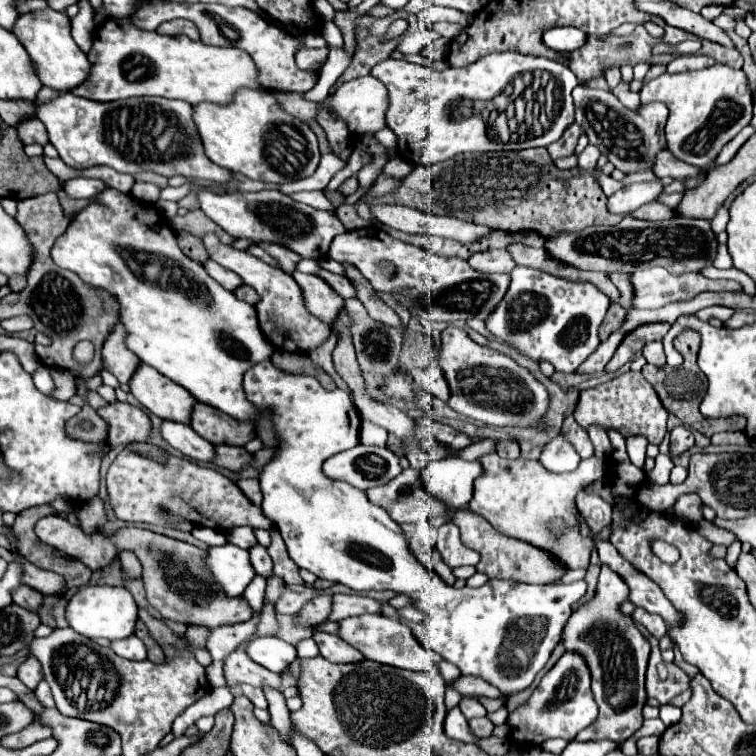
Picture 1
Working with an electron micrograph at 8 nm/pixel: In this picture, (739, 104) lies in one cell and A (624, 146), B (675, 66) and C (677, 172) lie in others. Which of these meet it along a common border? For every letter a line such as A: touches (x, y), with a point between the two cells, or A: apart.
A: touches (666, 120)
B: touches (690, 70)
C: touches (684, 160)

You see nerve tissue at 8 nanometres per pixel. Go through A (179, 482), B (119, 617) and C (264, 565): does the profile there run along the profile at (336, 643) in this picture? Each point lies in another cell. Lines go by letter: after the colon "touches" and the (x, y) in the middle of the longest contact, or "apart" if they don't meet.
A: apart
B: apart
C: apart

